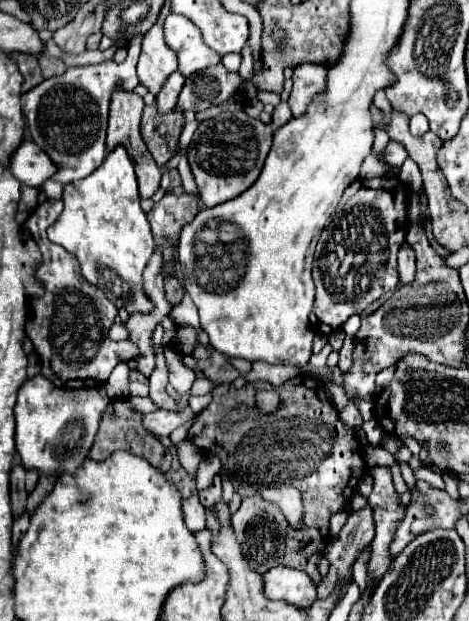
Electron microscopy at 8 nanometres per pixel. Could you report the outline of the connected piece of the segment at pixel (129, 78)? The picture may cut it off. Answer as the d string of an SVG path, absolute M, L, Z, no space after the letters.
M137 32L135 38L129 40L129 56L123 64L109 60L89 66L69 66L61 76L47 78L21 96L21 108L33 142L43 148L57 166L51 180L65 186L89 176L101 166L103 158L107 156L105 130L111 92L117 84L121 84L125 90L133 90L139 84L135 64L141 52L143 36L143 32Z

